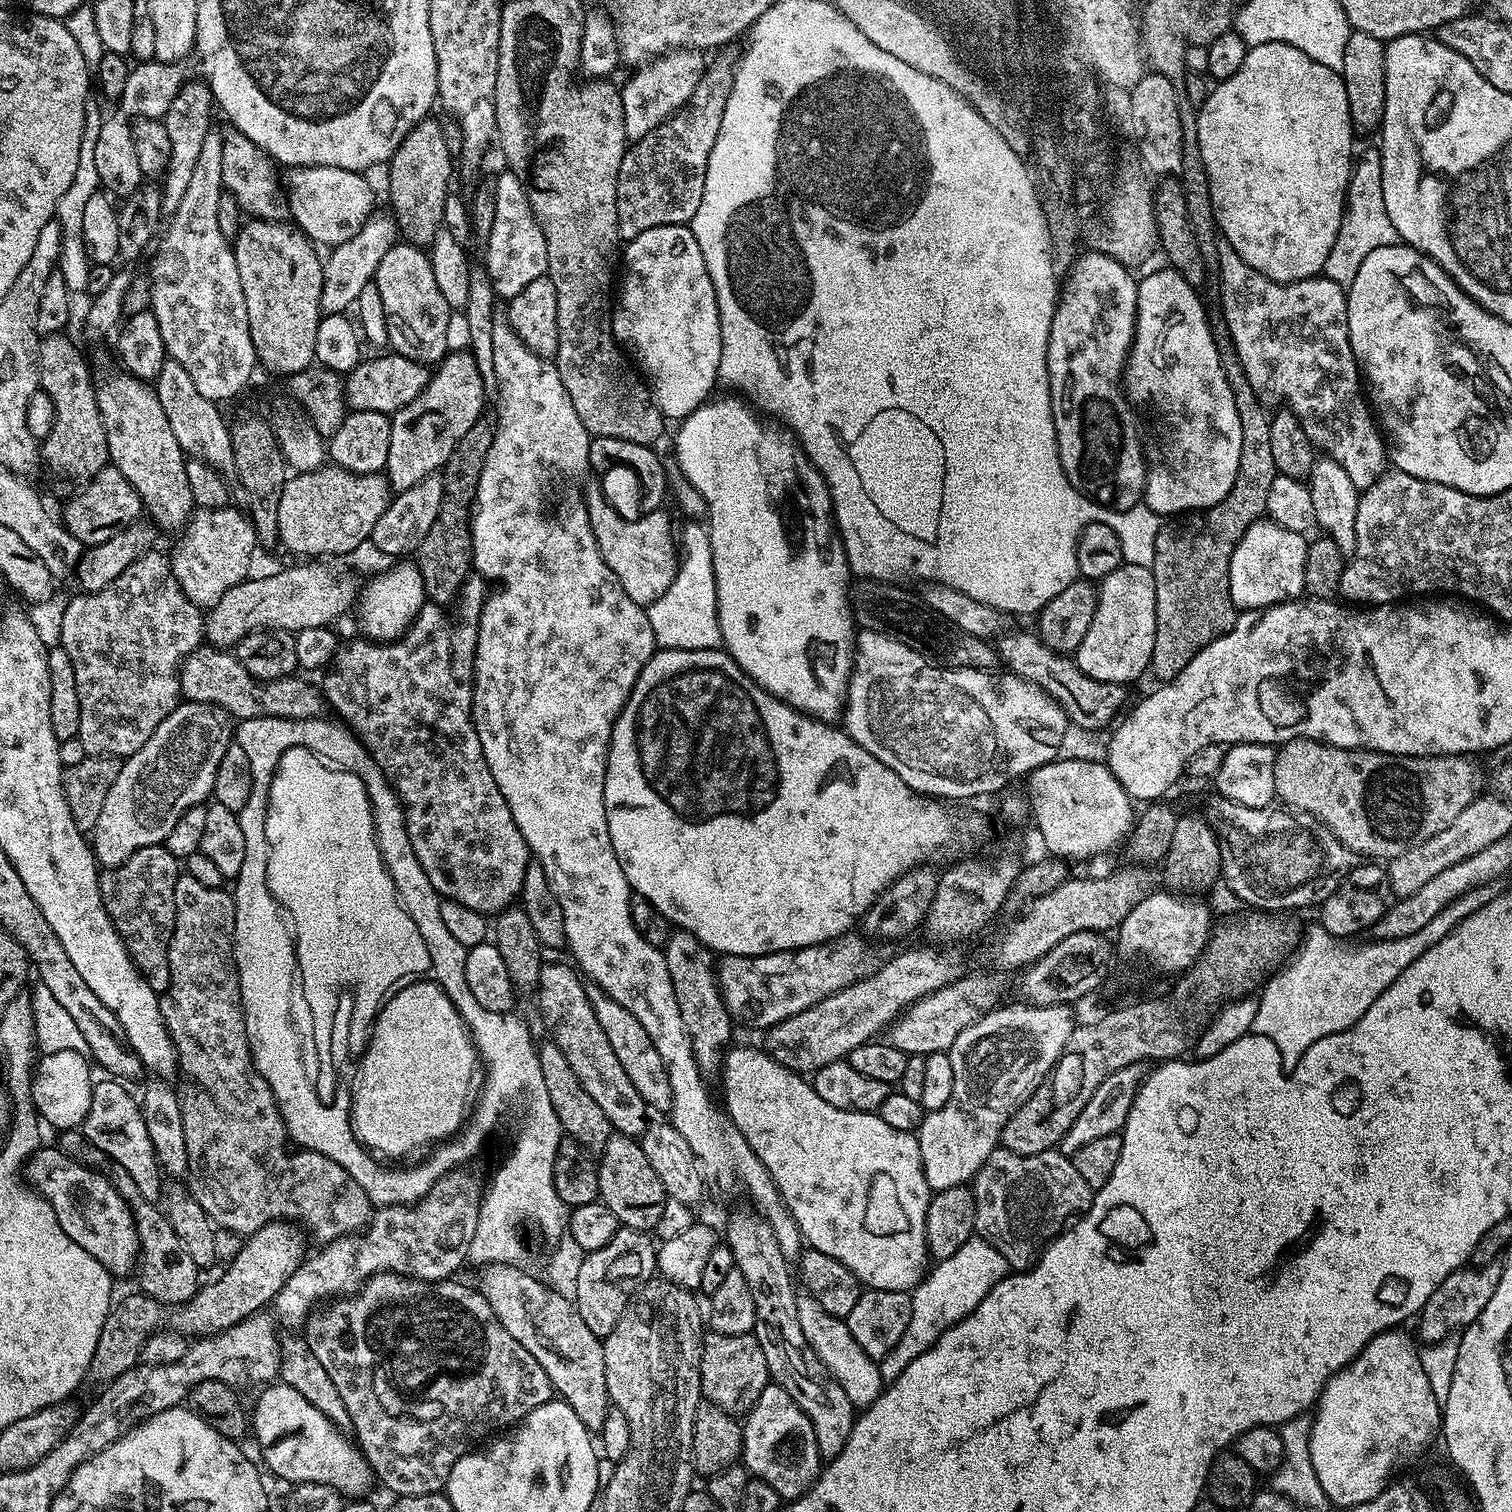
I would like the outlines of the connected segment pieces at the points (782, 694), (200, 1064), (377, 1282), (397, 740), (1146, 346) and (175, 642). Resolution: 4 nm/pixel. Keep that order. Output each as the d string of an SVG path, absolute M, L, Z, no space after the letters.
M736 394L717 395L708 403L698 406L687 418L679 421L676 432L676 464L679 471L698 490L706 505L706 527L712 543L714 578L717 584L717 618L721 626L721 638L732 661L762 686L771 696L785 700L791 708L813 716L815 720L836 722L843 717L848 702L848 680L852 677L854 655L854 621L850 603L850 569L844 553L844 543L836 526L832 510L832 495L822 474L804 453L800 441L793 432L772 418L765 418L747 399Z
M182 874L176 883L174 890L174 902L176 903L176 929L170 942L168 951L168 965L170 966L170 982L166 995L162 1000L164 1010L164 1021L170 1030L170 1038L176 1047L176 1059L178 1068L181 1073L185 1072L198 1087L204 1092L196 1092L193 1096L184 1096L182 1107L184 1109L184 1125L186 1126L186 1158L188 1159L188 1175L186 1177L187 1187L190 1189L192 1196L202 1206L202 1210L207 1214L208 1219L213 1225L225 1228L228 1232L237 1232L240 1238L253 1236L258 1230L262 1230L268 1224L276 1221L291 1222L299 1226L309 1237L312 1236L321 1242L331 1242L341 1240L346 1236L359 1233L367 1229L373 1215L374 1205L370 1198L367 1197L366 1190L362 1190L360 1180L355 1180L338 1166L330 1158L326 1158L321 1152L311 1150L295 1150L291 1152L288 1149L290 1137L288 1128L284 1124L283 1115L280 1113L280 1106L276 1101L272 1088L262 1078L262 1074L256 1069L256 1064L252 1061L252 1047L248 1041L248 1031L244 1021L244 1007L242 1006L242 994L240 993L240 973L236 962L236 955L232 949L236 939L234 938L234 922L236 921L236 901L231 891L224 888L211 888L202 886L193 876Z
M379 1272L377 1276L372 1276L366 1281L358 1294L329 1303L329 1308L320 1317L317 1315L311 1321L312 1329L306 1333L312 1346L312 1353L318 1358L318 1362L322 1362L322 1370L330 1374L330 1382L334 1382L342 1402L346 1402L346 1414L350 1414L351 1431L356 1432L355 1443L359 1451L372 1468L375 1479L379 1483L381 1480L396 1496L443 1493L450 1478L450 1470L454 1470L454 1462L458 1462L458 1458L473 1451L493 1434L519 1424L526 1414L530 1414L530 1410L542 1406L554 1396L554 1389L546 1370L542 1370L534 1354L530 1354L530 1350L526 1350L526 1346L522 1346L522 1342L517 1342L506 1331L506 1326L498 1322L494 1310L490 1310L490 1302L486 1302L486 1298L475 1287L467 1288L464 1284L455 1284L456 1282L452 1278L439 1282L425 1282L411 1280L408 1276L398 1276L394 1272Z
M478 593L461 595L458 600L460 609L451 620L441 605L425 602L416 615L416 621L398 640L377 642L367 638L360 640L344 640L339 645L336 655L323 673L322 691L325 701L338 712L339 719L355 732L378 762L378 766L388 776L388 781L400 795L404 804L406 824L410 834L410 844L414 846L414 854L418 854L418 862L422 862L422 870L426 870L426 878L430 878L430 886L441 898L453 900L462 906L470 906L470 910L478 910L485 914L499 914L517 903L522 884L526 878L526 866L530 863L528 844L522 838L518 826L514 822L514 814L510 814L510 806L506 806L506 798L502 790L498 790L498 782L494 782L494 774L490 774L490 766L486 766L486 754L482 754L482 742L478 738L476 723L472 721L472 699L474 698L474 682L476 681L476 647L478 646L478 630L480 629L480 612L484 609L484 600Z
M1170 266L1141 279L1136 286L1136 333L1128 363L1124 366L1124 390L1137 409L1149 408L1164 423L1164 432L1156 444L1146 448L1146 486L1143 503L1161 518L1213 508L1234 486L1242 458L1242 422L1238 422L1238 406L1218 354L1216 339L1212 337L1212 324L1204 313L1197 289L1182 274Z
M149 550L144 555L138 557L132 565L128 566L122 574L118 575L118 578L115 578L104 589L87 594L77 594L78 596L74 597L65 606L64 613L60 616L60 640L58 640L58 644L59 647L66 650L66 654L70 654L70 662L74 662L74 678L78 682L78 704L82 714L78 739L84 747L85 756L127 758L134 755L138 750L142 750L142 746L146 746L150 734L154 734L154 730L158 730L160 723L176 709L177 704L181 703L180 674L182 665L187 657L201 646L202 641L205 639L205 613L197 604L190 602L190 598L184 593L178 578L172 572L171 559L165 553L163 556L162 553L156 551Z

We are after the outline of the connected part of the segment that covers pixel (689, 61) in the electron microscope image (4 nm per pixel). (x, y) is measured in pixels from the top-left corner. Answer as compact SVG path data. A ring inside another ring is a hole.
M673 49L643 65L620 88L622 114L629 141L641 140L650 130L669 120L683 108L696 89L696 83L706 71L703 53L697 49Z

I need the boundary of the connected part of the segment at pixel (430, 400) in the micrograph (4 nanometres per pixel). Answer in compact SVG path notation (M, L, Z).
M449 351L443 360L435 365L428 385L402 410L391 413L390 454L386 475L393 493L410 490L422 478L439 473L445 462L454 454L458 442L470 430L470 426L481 423L480 411L484 408L486 382L478 370L478 362L471 351Z

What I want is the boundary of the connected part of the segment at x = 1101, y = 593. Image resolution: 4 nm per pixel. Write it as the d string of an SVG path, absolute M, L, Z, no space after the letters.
M1121 564L1114 574L1106 574L1096 589L1094 622L1082 638L1082 646L1074 653L1076 665L1098 682L1114 682L1125 686L1152 667L1154 634L1156 633L1156 591L1154 574L1146 566Z

